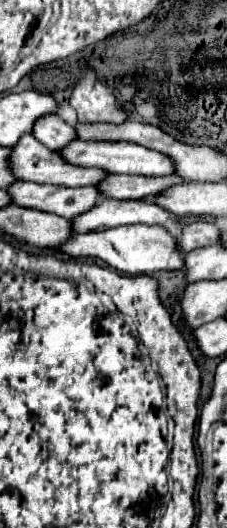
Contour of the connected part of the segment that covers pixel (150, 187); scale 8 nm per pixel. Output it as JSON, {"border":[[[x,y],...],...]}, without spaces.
{"border":[[[113,174],[107,178],[107,184],[99,186],[107,198],[117,200],[147,200],[153,202],[155,196],[165,192],[171,186],[187,182],[185,178],[179,178],[177,174],[161,176],[161,178],[147,178],[147,176],[129,176],[129,174]]]}

